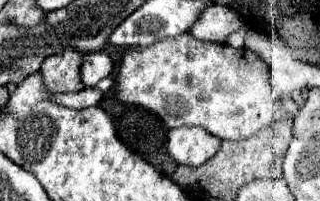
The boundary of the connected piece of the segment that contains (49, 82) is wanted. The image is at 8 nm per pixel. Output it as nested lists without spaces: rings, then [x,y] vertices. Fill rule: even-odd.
[[[65,47],[61,53],[55,53],[47,57],[41,65],[41,73],[45,77],[45,85],[53,93],[69,93],[69,91],[81,91],[85,85],[79,77],[79,67],[87,53]]]

